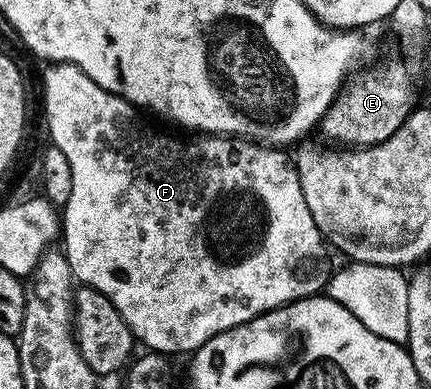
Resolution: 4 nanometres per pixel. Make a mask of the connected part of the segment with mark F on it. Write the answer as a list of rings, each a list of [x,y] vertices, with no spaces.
[[[50,63],[47,68],[42,75],[42,95],[46,98],[49,142],[58,147],[64,157],[68,157],[68,165],[72,169],[72,197],[68,197],[66,206],[60,211],[60,243],[66,252],[70,274],[81,286],[104,293],[104,297],[108,297],[108,301],[116,305],[120,317],[124,317],[135,340],[141,346],[143,343],[143,348],[167,357],[175,357],[181,351],[193,353],[212,337],[244,325],[266,311],[283,307],[285,303],[311,298],[327,286],[327,280],[332,274],[332,266],[326,260],[328,247],[308,209],[308,201],[304,201],[304,189],[300,185],[295,160],[291,156],[289,159],[285,150],[228,135],[198,133],[193,137],[186,137],[190,139],[173,139],[170,135],[161,135],[145,119],[147,116],[139,108],[129,103],[123,95],[100,89],[100,85],[96,85],[96,81],[92,81],[92,77],[88,77],[88,73],[84,73],[76,65]]]

